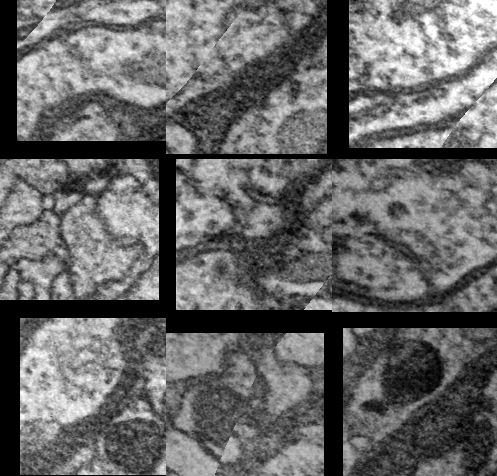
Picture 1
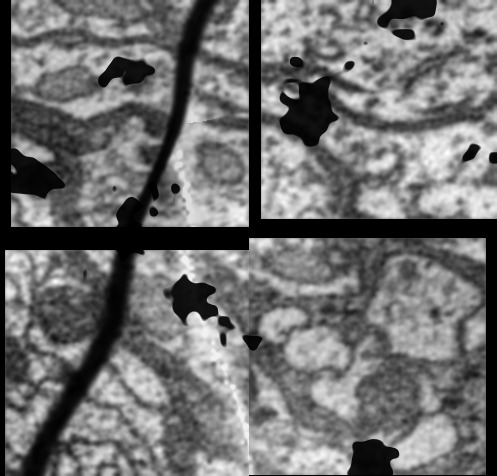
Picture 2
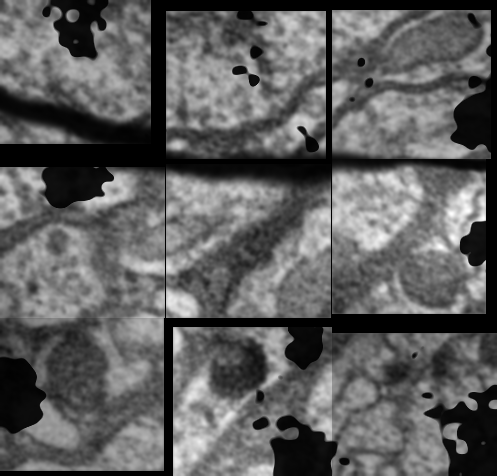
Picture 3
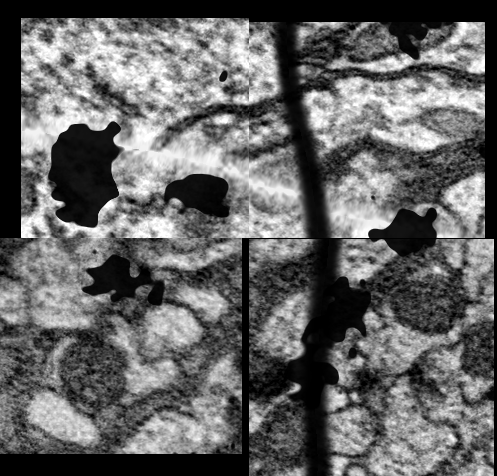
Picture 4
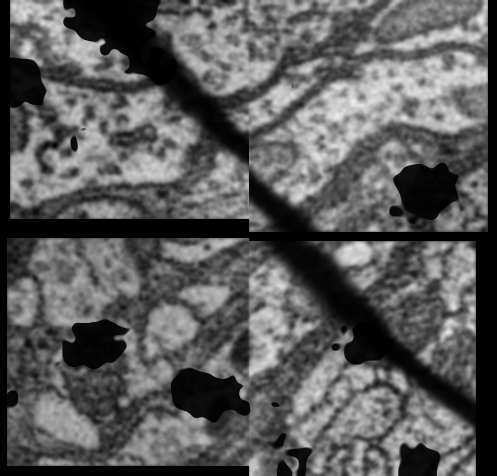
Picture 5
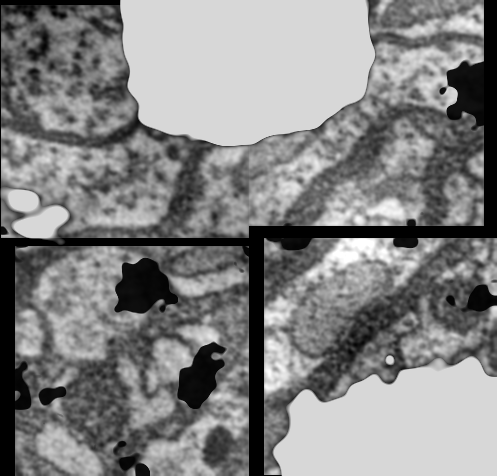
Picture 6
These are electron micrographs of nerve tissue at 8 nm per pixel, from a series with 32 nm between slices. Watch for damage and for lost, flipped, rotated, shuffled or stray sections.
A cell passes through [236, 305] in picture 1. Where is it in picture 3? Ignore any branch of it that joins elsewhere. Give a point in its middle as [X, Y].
[54, 275]

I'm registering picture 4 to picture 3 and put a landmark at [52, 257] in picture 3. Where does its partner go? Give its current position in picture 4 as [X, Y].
[63, 254]

